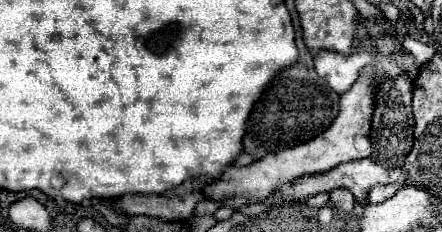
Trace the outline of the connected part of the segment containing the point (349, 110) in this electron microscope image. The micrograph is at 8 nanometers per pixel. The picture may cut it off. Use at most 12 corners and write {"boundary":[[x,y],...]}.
{"boundary":[[396,33],[340,95],[336,121],[308,143],[228,167],[206,197],[240,207],[278,185],[372,153],[372,93],[404,75]]}

